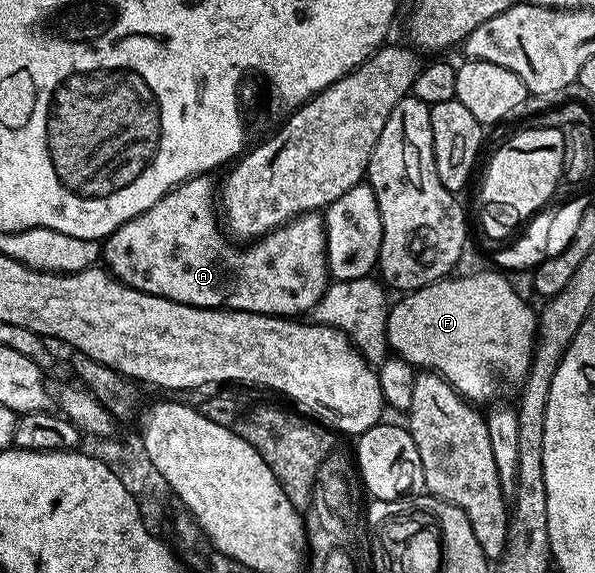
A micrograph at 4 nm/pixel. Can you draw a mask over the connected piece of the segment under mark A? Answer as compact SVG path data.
M204 174L195 176L193 179L185 181L184 184L179 184L175 188L172 188L171 191L166 192L156 204L149 206L149 210L137 214L129 222L121 225L113 235L102 241L101 260L105 265L106 271L116 276L122 284L128 284L130 288L136 288L145 294L164 296L173 302L188 304L194 308L217 308L233 312L259 312L262 316L282 316L284 318L298 317L300 315L298 312L310 313L315 307L315 304L325 294L329 285L327 239L325 238L325 230L323 229L323 216L319 212L307 212L304 216L296 216L288 224L282 224L281 227L274 228L267 235L250 241L246 246L236 246L228 239L224 229L217 223L217 184L216 181L214 184L211 179L212 177L210 175Z

